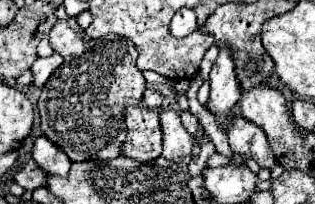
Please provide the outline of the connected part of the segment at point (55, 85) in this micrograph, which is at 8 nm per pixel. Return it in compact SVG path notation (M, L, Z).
M69 16L65 20L57 20L55 26L49 32L51 46L55 52L63 56L63 64L53 72L53 78L45 82L41 88L41 96L37 100L39 118L41 118L41 130L43 134L57 144L71 162L81 160L107 160L119 156L119 146L125 140L125 124L123 124L123 108L127 104L139 104L145 90L145 78L141 70L135 66L137 50L133 42L127 38L117 38L117 42L87 42L87 36L83 28L77 24L77 16Z

